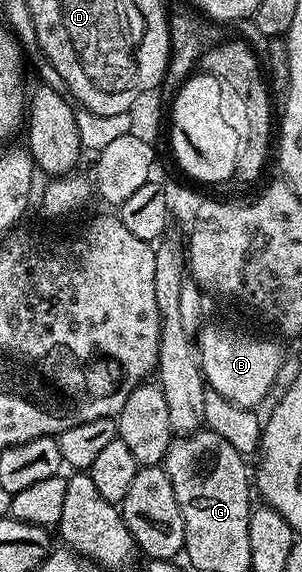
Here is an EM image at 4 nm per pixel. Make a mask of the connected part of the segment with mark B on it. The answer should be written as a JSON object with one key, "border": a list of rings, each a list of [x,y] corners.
{"border":[[[205,325],[198,334],[198,357],[205,383],[217,390],[236,406],[256,408],[267,396],[280,374],[284,354],[276,342],[268,338],[247,338],[244,334],[231,334],[216,326]]]}

